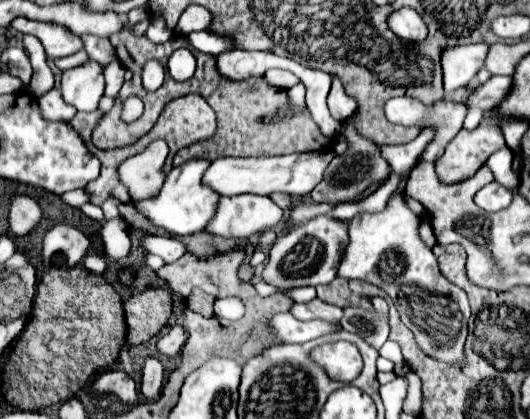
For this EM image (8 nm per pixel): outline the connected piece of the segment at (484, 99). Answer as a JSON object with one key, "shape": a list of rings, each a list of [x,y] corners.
{"shape":[[[491,76],[489,82],[481,84],[467,102],[469,114],[465,118],[463,128],[465,130],[475,129],[481,122],[483,110],[491,110],[497,104],[501,104],[501,100],[505,100],[505,92],[509,92],[509,84],[511,84],[511,76]]]}

